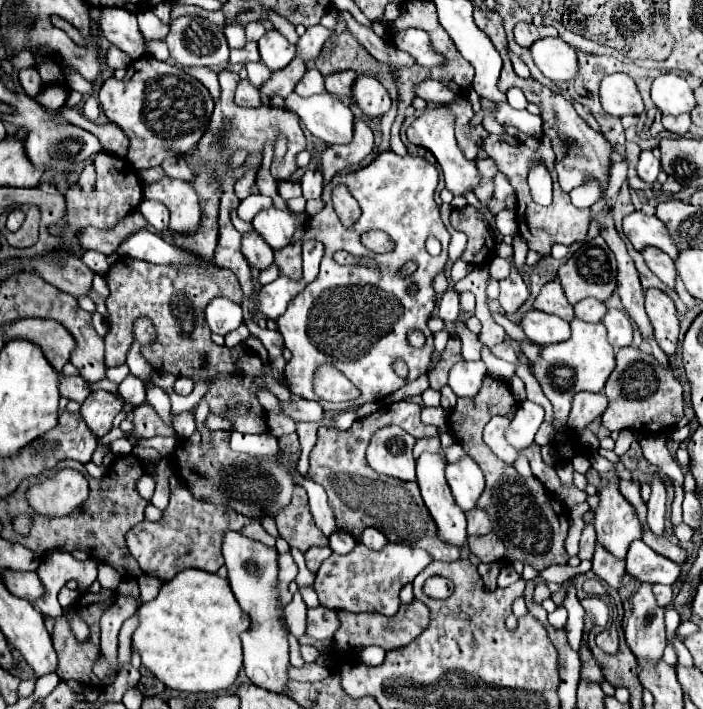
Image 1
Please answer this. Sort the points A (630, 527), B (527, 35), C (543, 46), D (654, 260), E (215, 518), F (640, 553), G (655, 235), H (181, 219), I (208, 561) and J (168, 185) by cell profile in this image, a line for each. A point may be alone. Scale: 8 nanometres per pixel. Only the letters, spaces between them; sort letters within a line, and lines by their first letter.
A
B
C
D
E I
F
G
H J

